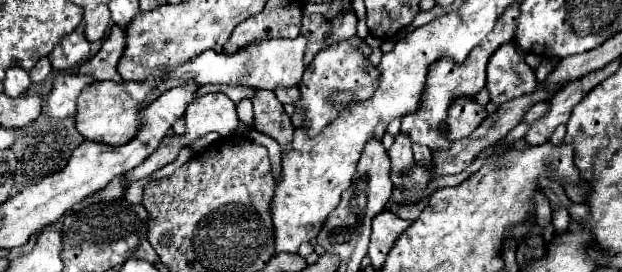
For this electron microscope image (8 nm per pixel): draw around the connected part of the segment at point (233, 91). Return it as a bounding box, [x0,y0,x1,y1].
[194,85,257,105]

